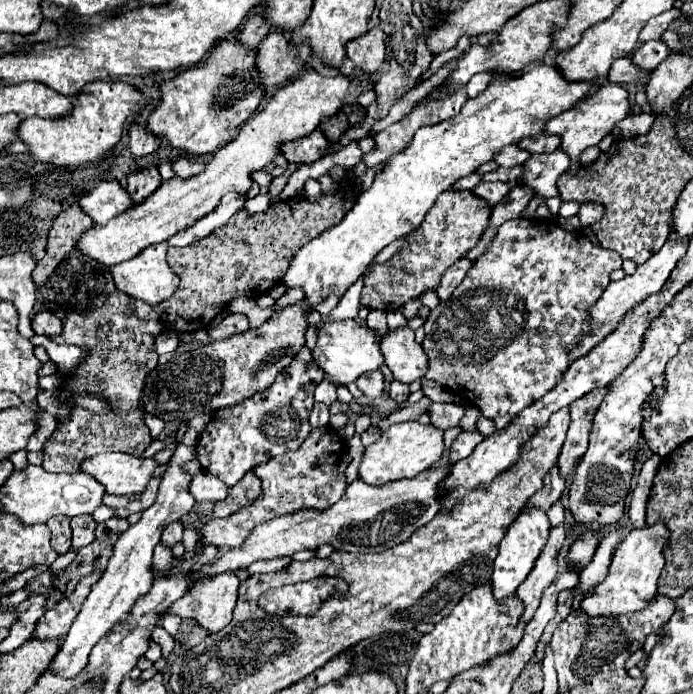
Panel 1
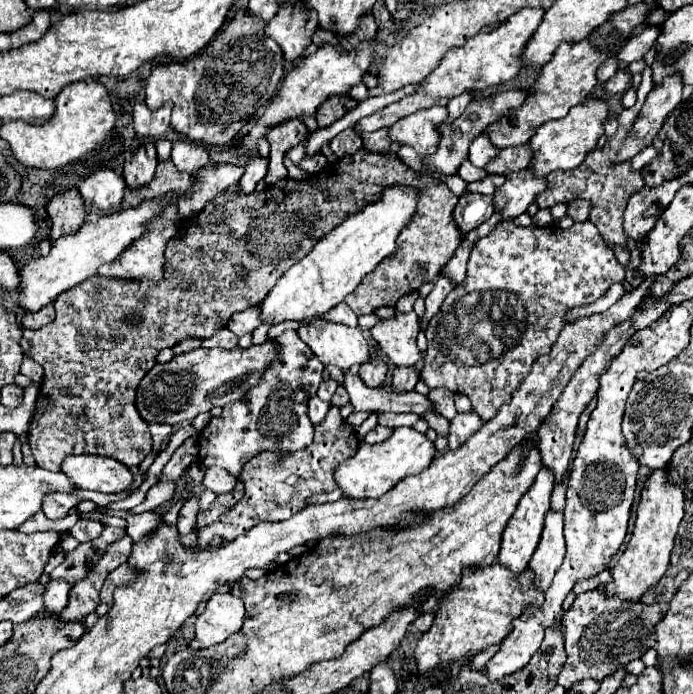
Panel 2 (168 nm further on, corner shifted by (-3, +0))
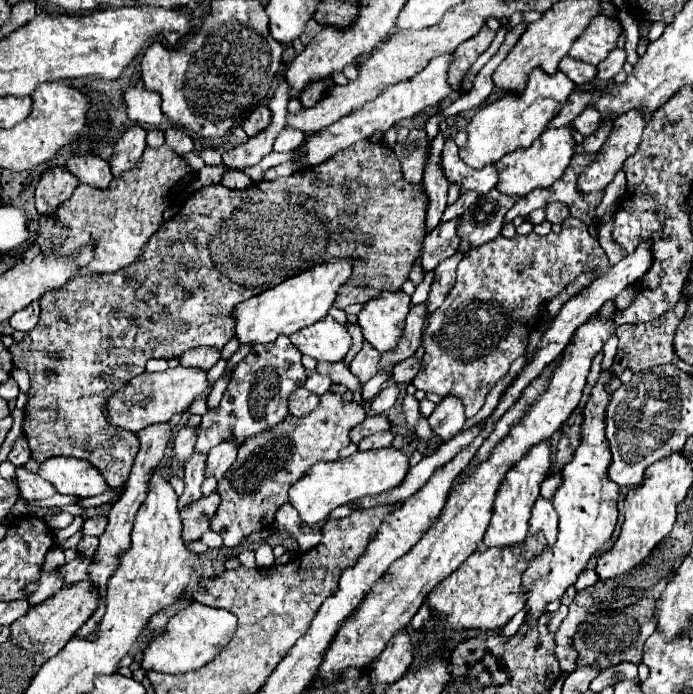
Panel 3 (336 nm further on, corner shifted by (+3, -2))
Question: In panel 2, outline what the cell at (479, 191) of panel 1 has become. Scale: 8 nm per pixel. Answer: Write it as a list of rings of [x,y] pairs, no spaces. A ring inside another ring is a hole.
[[[465,193],[459,198],[453,220],[464,234],[475,229],[493,214],[493,196],[479,193]]]

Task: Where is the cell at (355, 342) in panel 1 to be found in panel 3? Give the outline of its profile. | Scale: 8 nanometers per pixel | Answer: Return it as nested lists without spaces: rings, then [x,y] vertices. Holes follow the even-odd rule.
[[[325,316],[289,338],[301,354],[311,356],[317,362],[341,362],[351,348],[351,334],[331,316]]]

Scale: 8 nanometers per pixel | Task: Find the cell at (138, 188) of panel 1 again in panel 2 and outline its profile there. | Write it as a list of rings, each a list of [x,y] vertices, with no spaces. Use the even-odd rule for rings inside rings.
[[[145,142],[141,144],[135,152],[131,160],[125,160],[123,164],[123,176],[129,188],[137,188],[143,186],[147,182],[153,180],[157,168],[157,152],[155,152],[155,144],[153,142]]]

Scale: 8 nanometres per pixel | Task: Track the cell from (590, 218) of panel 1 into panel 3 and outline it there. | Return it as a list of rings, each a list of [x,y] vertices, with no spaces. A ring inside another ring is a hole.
[[[561,202],[559,204],[549,204],[549,208],[545,208],[545,212],[547,212],[547,220],[551,224],[561,224],[569,216],[569,208]]]

